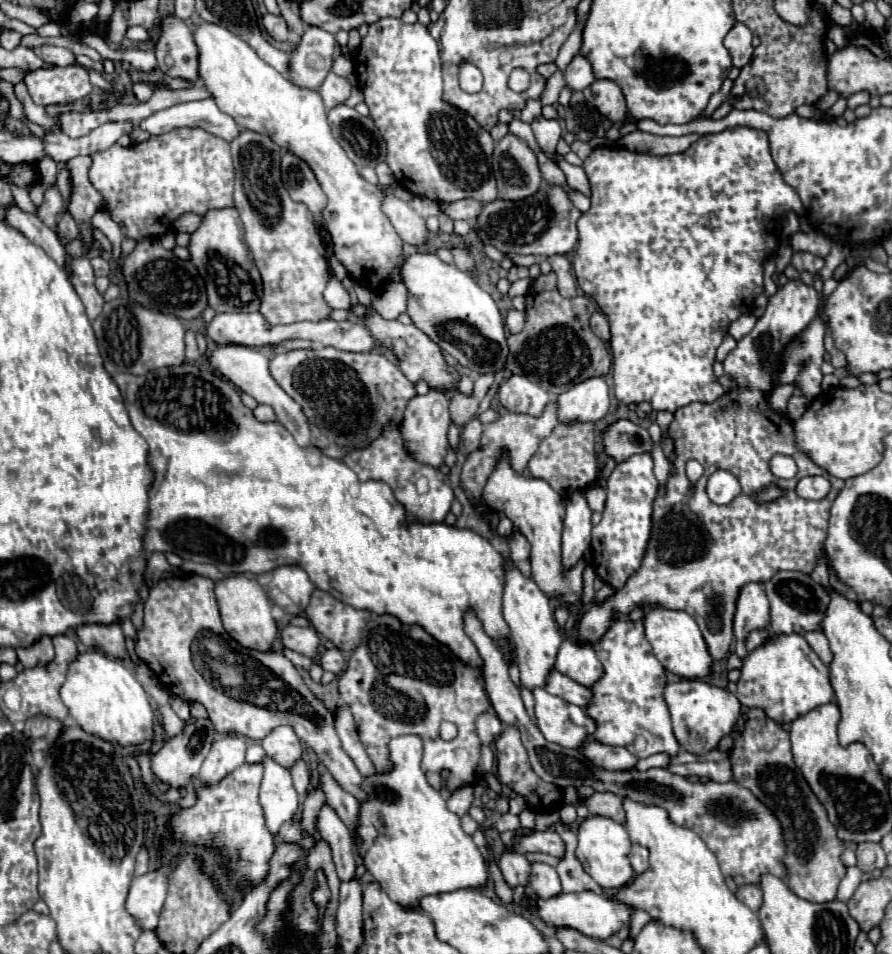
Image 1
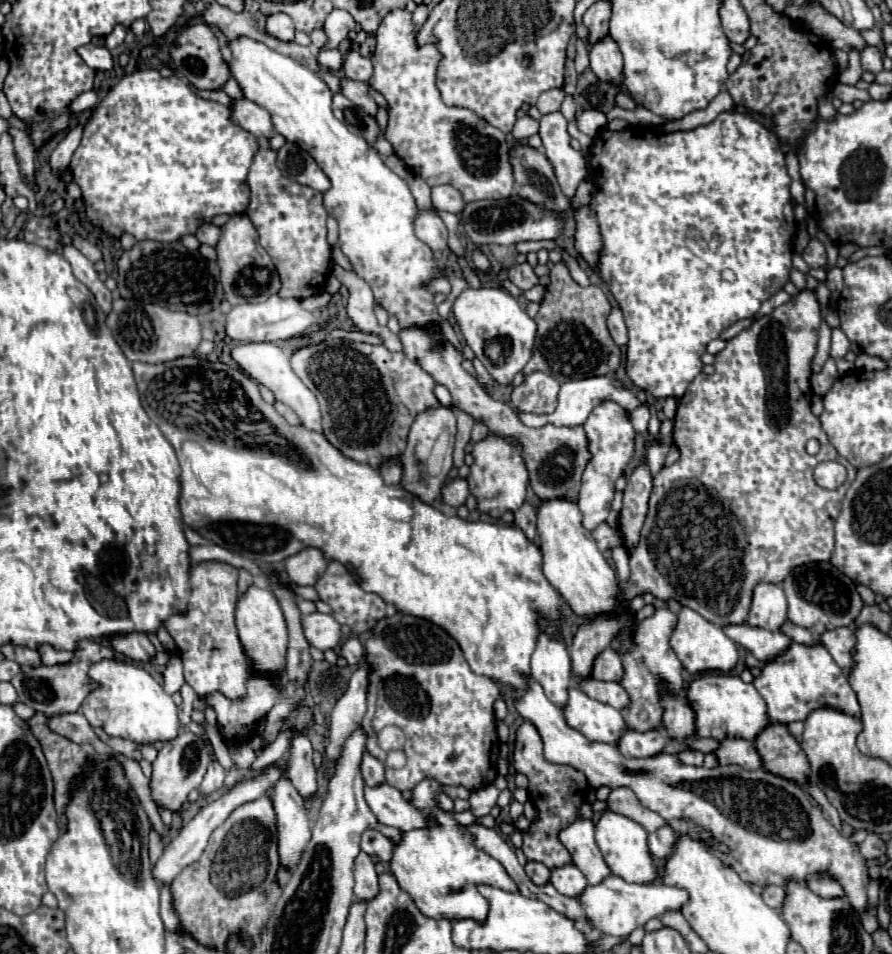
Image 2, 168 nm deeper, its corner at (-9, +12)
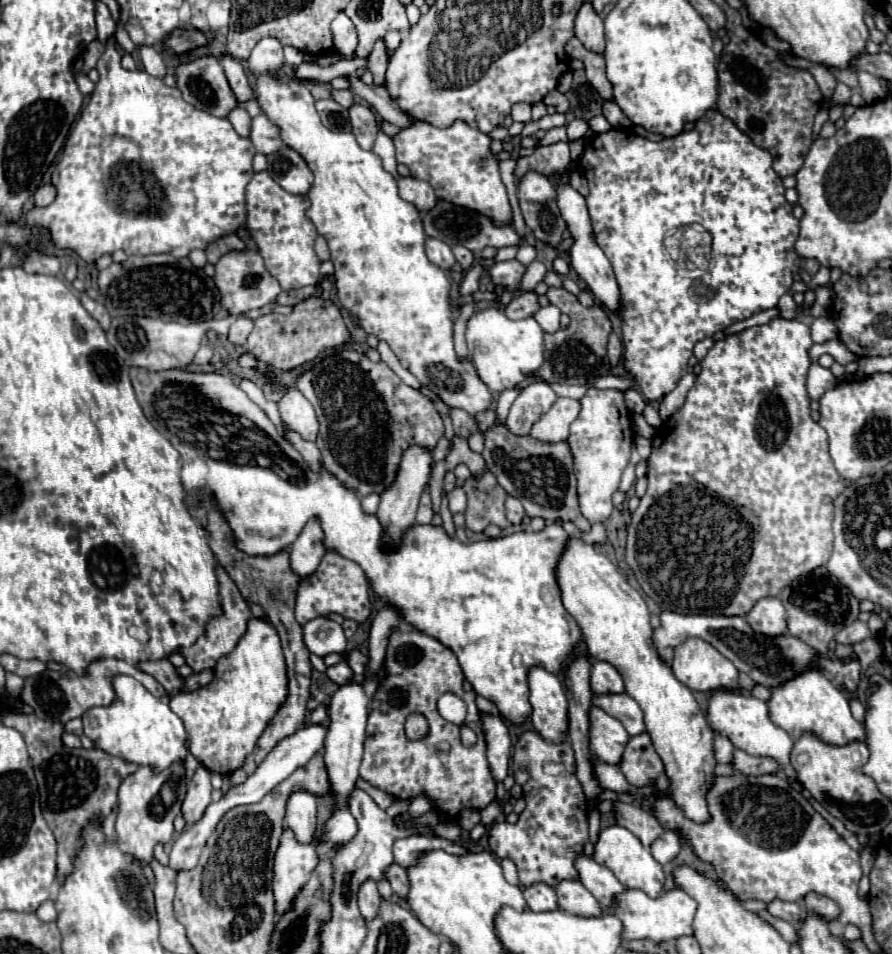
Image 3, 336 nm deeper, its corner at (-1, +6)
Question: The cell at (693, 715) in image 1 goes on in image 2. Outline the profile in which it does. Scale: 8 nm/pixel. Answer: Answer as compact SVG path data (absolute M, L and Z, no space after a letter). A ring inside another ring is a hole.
M702 674L688 682L686 698L696 716L698 738L744 738L754 740L756 734L770 722L766 714L766 702L752 684L742 682L738 676L728 674Z

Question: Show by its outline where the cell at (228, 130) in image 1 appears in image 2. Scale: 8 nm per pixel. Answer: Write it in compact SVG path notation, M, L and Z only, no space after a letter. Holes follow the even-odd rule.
M240 98L240 100L232 100L230 106L232 112L232 122L248 132L252 132L256 138L272 138L274 136L274 126L270 122L270 114L260 108L258 104Z

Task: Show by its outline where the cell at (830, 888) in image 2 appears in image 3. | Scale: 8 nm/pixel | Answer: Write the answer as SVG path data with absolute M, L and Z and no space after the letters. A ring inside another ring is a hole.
M810 892L810 894L804 898L804 904L806 904L806 908L808 908L812 914L816 914L816 916L828 920L828 922L830 922L830 920L836 920L838 914L840 914L840 908L836 906L836 902L832 902L830 898L826 898L826 896L822 896L822 894Z

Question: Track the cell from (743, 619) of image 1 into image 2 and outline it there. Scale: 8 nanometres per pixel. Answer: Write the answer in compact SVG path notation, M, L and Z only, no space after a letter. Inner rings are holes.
M760 582L754 588L752 608L750 608L746 624L776 632L776 630L780 630L780 626L784 622L786 622L786 596L784 596L784 590L778 584Z

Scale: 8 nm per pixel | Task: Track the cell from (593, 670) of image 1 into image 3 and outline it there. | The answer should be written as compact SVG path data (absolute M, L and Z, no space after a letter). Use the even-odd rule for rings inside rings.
M598 662L592 666L590 686L592 686L594 694L620 694L620 692L624 692L622 676L608 662Z

